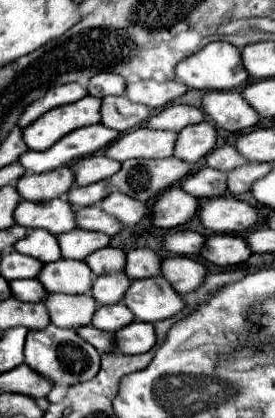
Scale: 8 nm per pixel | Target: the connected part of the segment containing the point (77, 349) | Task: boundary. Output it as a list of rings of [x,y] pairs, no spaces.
[[[47,325],[41,331],[29,331],[27,333],[25,363],[57,385],[75,385],[81,381],[89,381],[97,375],[99,351],[95,347],[91,347],[91,343],[87,343],[85,339],[79,339],[77,331]]]

